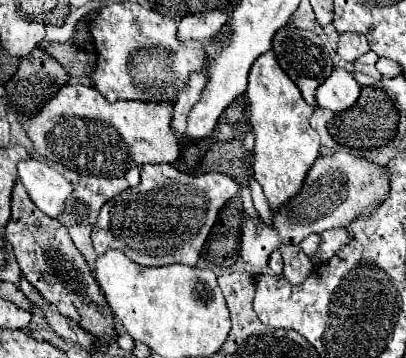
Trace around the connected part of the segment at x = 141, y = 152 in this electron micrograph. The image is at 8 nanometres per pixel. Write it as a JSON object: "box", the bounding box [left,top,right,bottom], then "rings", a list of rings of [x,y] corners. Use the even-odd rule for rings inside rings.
{"box":[17,85,179,179],"rings":[[[63,85],[61,91],[57,91],[49,103],[37,111],[37,115],[19,115],[17,119],[41,157],[53,163],[71,163],[71,167],[83,175],[111,179],[123,177],[133,165],[173,163],[177,159],[179,145],[175,143],[175,133],[169,127],[171,117],[171,103],[107,103],[93,87]]]}

